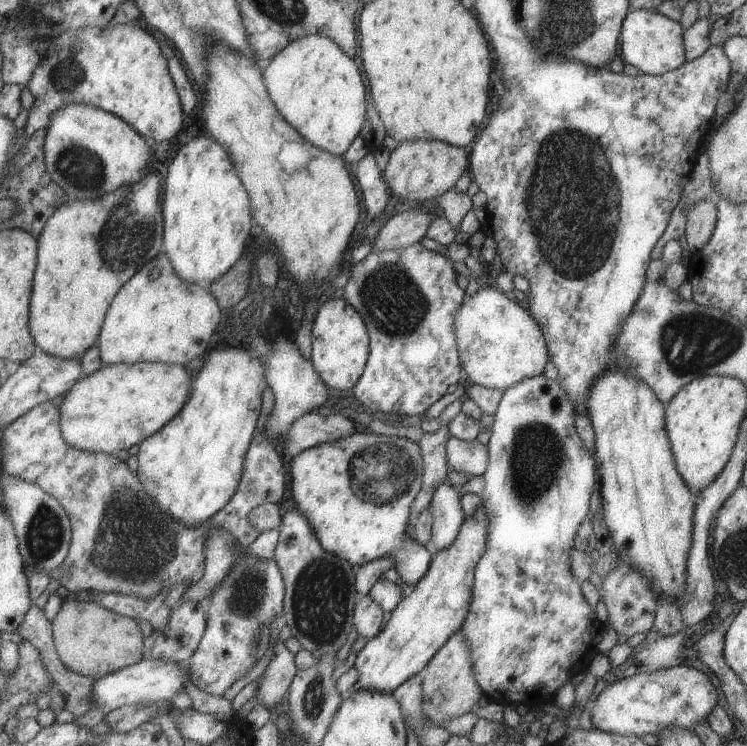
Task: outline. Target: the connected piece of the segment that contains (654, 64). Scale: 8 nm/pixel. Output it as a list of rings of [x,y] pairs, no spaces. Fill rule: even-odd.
[[[631,9],[624,19],[620,35],[623,62],[632,64],[644,74],[661,75],[686,62],[684,28],[680,21],[652,9]]]

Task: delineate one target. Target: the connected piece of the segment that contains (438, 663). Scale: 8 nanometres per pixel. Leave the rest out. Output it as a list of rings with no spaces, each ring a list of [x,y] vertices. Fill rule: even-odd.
[[[462,630],[458,631],[430,659],[423,671],[422,710],[424,716],[434,725],[441,727],[444,722],[456,716],[472,712],[478,700],[482,698],[483,690],[476,682],[472,670],[470,649],[465,641]]]

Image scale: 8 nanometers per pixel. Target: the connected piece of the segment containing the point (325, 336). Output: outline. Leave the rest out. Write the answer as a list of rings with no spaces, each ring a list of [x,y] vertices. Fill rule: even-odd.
[[[344,298],[323,303],[312,329],[311,361],[320,378],[338,390],[352,390],[364,372],[370,351],[369,334],[361,314]]]

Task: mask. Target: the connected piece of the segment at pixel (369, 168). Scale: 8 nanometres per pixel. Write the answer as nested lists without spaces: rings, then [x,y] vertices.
[[[372,153],[357,162],[354,171],[356,182],[364,196],[364,206],[370,214],[380,216],[388,204],[390,189],[385,181],[384,173],[378,168]]]

